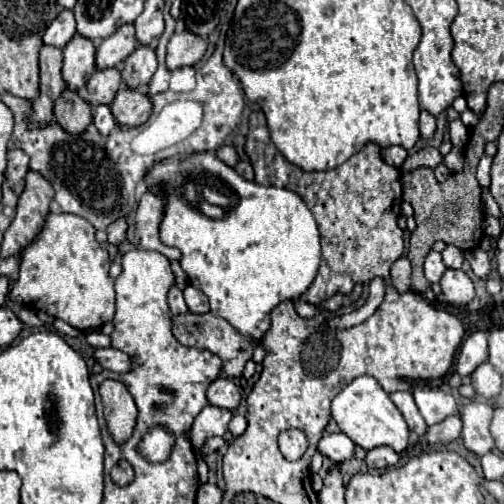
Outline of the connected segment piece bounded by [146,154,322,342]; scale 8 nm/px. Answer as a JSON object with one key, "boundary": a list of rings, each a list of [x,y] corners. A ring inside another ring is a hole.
{"boundary":[[[196,154],[186,160],[156,164],[146,174],[146,184],[150,190],[154,190],[154,186],[164,188],[166,208],[164,208],[164,220],[160,226],[160,240],[168,246],[176,246],[182,250],[180,266],[188,274],[190,284],[208,296],[210,310],[214,316],[228,320],[238,334],[252,338],[254,342],[260,342],[270,328],[270,320],[266,318],[272,312],[272,308],[284,300],[296,302],[316,278],[316,272],[322,260],[320,232],[308,206],[302,202],[298,194],[286,188],[260,186],[256,182],[244,180],[242,176],[236,174],[234,168],[226,166],[212,154]],[[196,174],[216,174],[216,178],[220,178],[222,182],[228,182],[228,188],[234,192],[234,200],[230,206],[224,208],[222,218],[204,216],[198,208],[194,208],[184,198],[182,186],[188,180],[192,180]]]}

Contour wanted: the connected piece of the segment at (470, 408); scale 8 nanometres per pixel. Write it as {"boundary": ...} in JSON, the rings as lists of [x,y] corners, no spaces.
{"boundary":[[[468,402],[462,406],[462,442],[464,448],[476,456],[484,456],[494,450],[494,438],[490,434],[492,406],[484,402]]]}

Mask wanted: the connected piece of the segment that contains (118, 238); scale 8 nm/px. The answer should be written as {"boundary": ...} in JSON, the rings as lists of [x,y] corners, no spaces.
{"boundary":[[[122,218],[122,220],[116,220],[114,224],[110,224],[110,228],[106,228],[106,232],[108,232],[108,244],[120,244],[120,242],[124,242],[126,240],[126,228],[128,228],[128,224],[126,224],[126,220]]]}

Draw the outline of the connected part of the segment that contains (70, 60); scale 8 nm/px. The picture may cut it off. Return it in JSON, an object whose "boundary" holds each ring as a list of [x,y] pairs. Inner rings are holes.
{"boundary":[[[76,34],[66,46],[64,46],[64,68],[62,78],[68,84],[68,88],[84,90],[86,80],[92,76],[92,70],[96,66],[96,46],[90,38],[84,38]]]}

